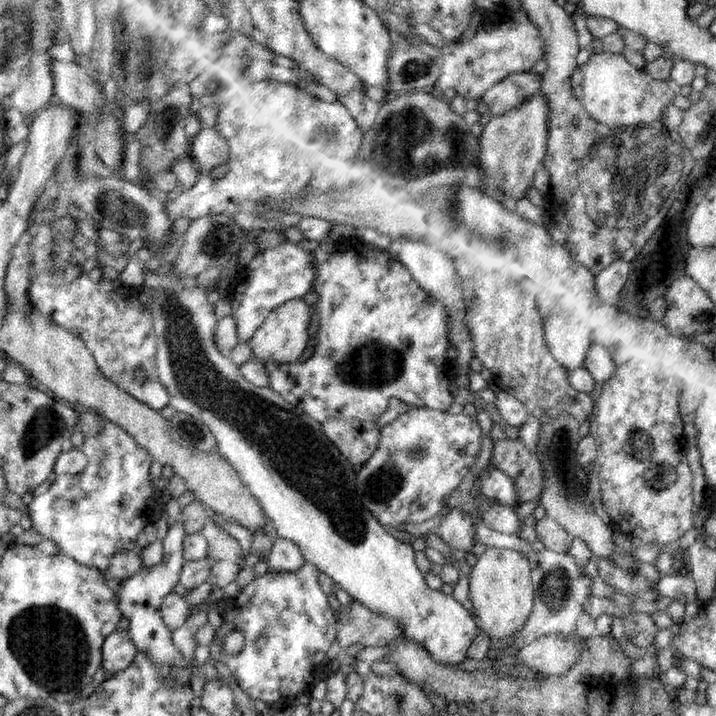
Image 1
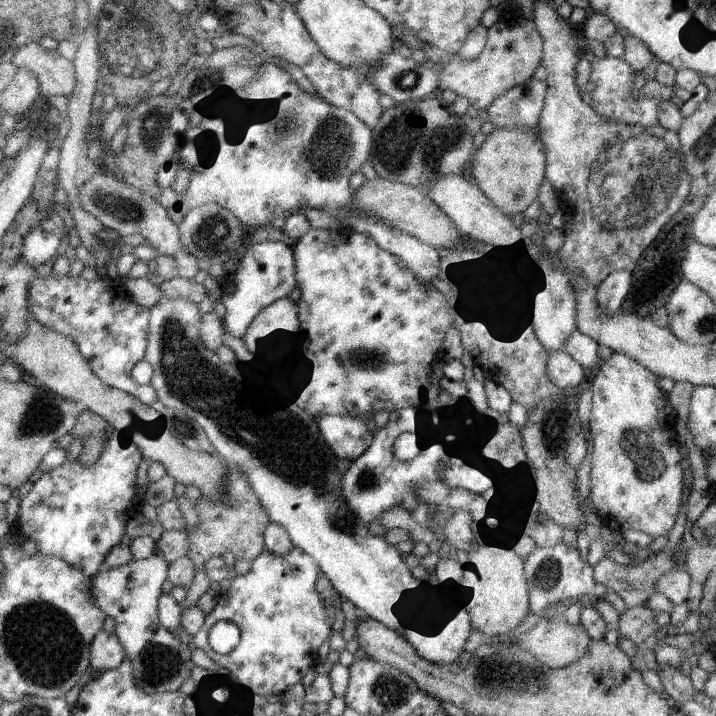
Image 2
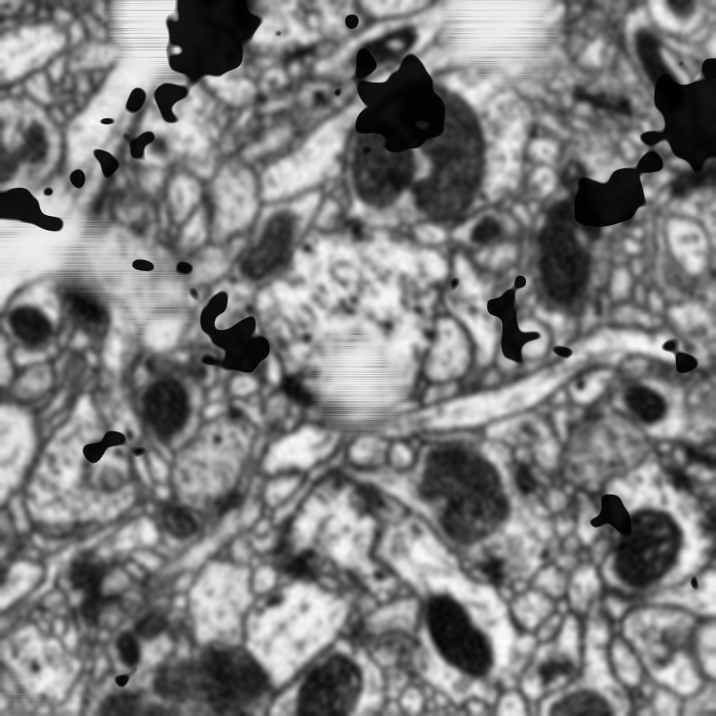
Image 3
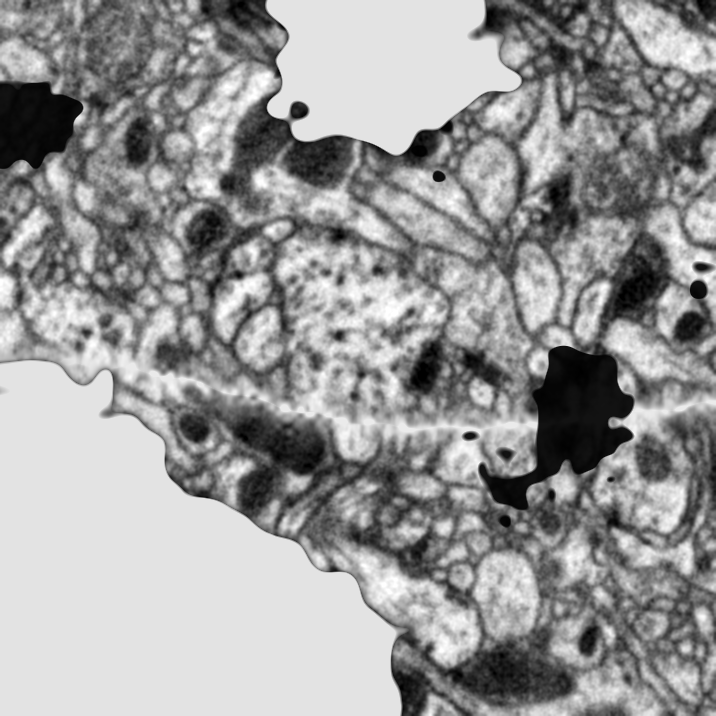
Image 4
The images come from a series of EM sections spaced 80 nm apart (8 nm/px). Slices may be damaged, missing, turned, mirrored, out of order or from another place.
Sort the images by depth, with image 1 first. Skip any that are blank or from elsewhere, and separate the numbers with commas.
1, 2, 4, 3

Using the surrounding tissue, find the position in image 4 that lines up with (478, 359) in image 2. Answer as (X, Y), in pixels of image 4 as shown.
(468, 359)

